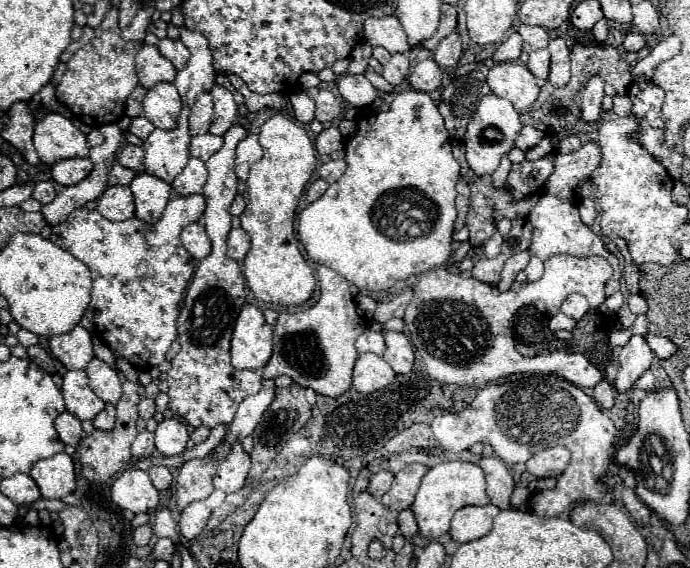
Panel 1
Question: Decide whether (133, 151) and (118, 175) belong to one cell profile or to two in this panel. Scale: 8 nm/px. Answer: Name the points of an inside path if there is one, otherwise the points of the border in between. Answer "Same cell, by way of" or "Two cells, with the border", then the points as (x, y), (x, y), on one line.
Two cells, with the border (117, 162), (119, 164), (122, 164), (124, 167), (132, 168), (132, 171), (137, 171), (138, 173)

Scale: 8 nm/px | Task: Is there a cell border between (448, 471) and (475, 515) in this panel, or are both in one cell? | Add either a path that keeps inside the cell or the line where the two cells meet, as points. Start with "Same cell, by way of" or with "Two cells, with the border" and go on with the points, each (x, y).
Two cells, with the border (448, 535), (451, 520), (453, 519), (453, 516), (455, 515), (455, 512), (457, 512), (457, 510), (465, 508), (465, 506), (486, 506), (490, 503)

